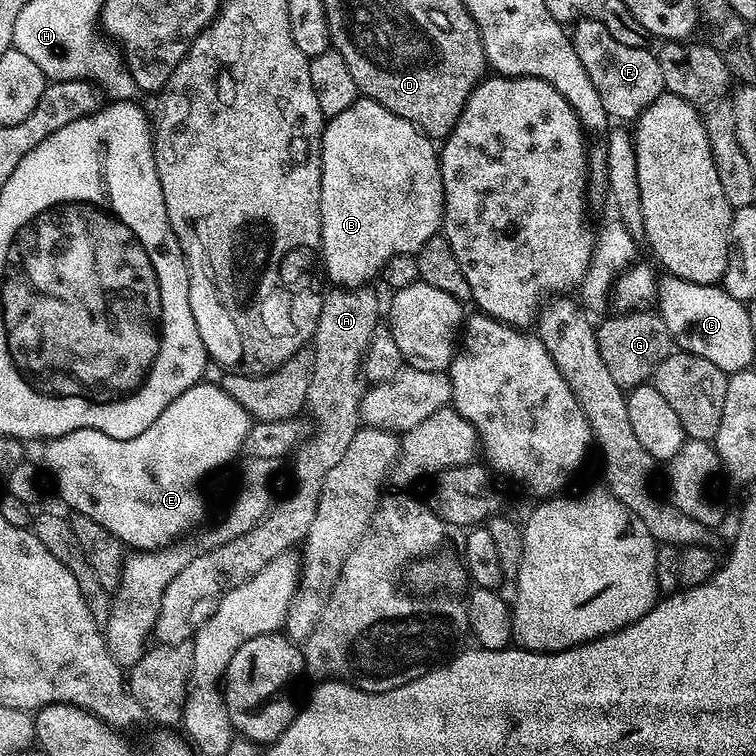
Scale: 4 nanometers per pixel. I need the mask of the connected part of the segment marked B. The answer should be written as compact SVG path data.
M357 98L342 114L331 117L325 123L324 137L320 140L320 250L319 259L322 261L322 272L333 280L337 289L363 288L371 285L372 279L379 277L384 271L386 262L395 256L415 256L434 238L442 228L444 218L444 187L440 173L440 158L438 148L429 137L425 136L415 124L406 118L386 110L378 102L367 98Z

